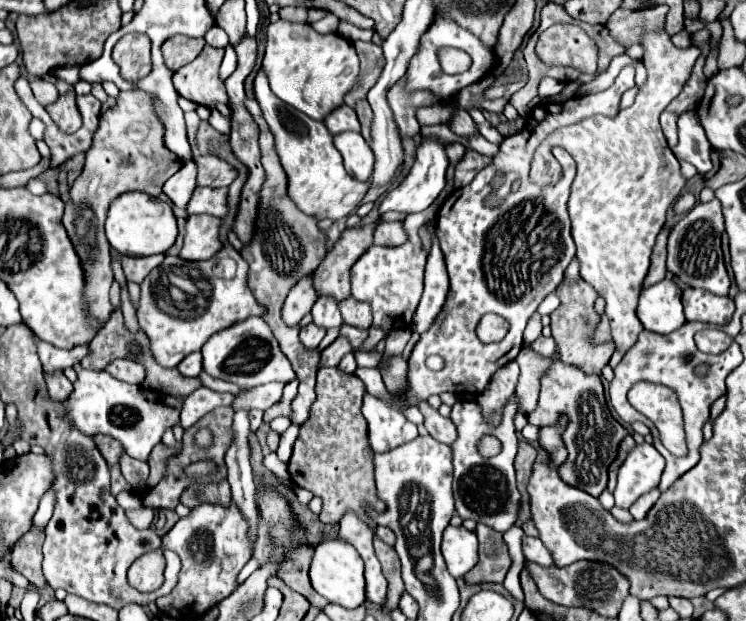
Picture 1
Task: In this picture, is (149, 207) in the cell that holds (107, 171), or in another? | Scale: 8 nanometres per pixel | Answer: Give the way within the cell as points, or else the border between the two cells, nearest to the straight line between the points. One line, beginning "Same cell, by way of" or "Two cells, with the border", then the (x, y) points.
Two cells, with the border (111, 247), (106, 238), (104, 228), (110, 204), (118, 196), (126, 192), (145, 192), (150, 196), (158, 197)

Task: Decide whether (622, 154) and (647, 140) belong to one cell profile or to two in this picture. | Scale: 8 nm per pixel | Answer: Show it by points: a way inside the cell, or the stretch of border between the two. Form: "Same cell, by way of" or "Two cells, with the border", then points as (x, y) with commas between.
Same cell, by way of (635, 148)

